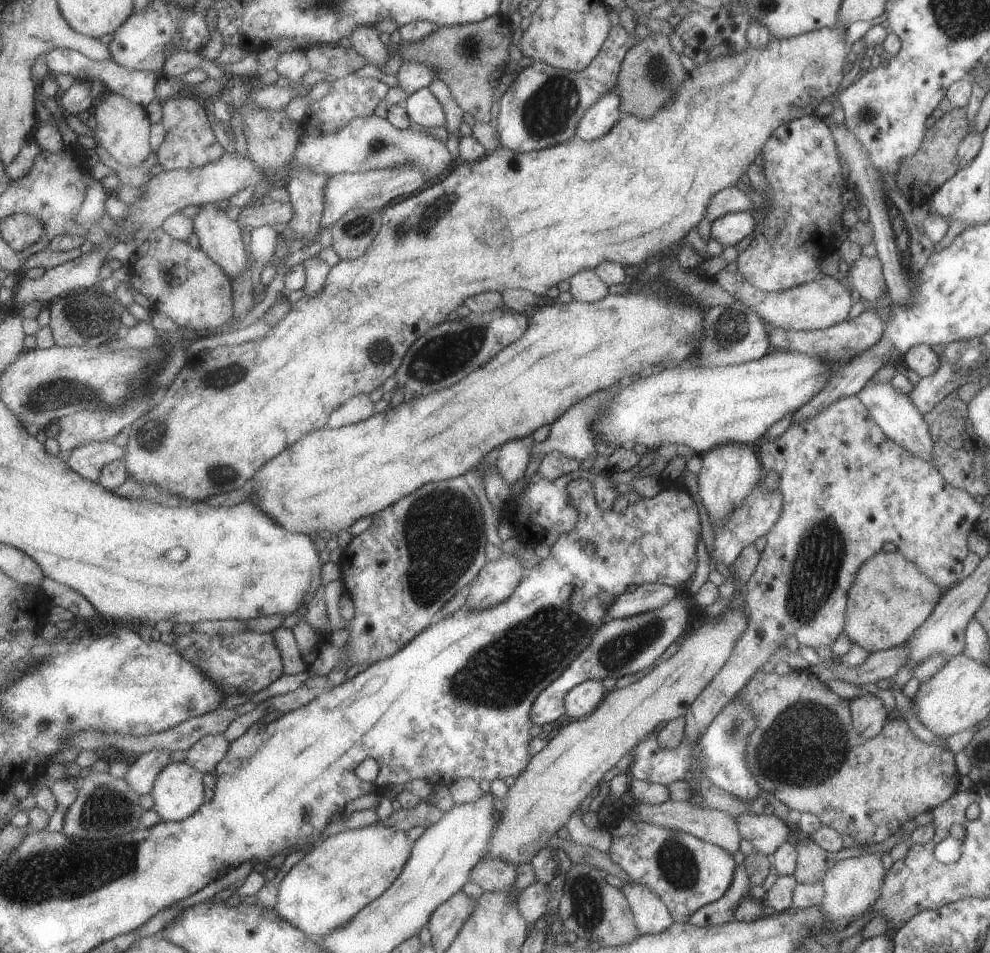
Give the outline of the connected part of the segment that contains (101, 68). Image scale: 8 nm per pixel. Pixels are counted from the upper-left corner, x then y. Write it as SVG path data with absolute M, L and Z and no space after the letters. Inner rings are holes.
M59 47L53 49L48 56L48 65L51 72L70 74L75 81L95 82L99 80L104 88L110 90L111 93L117 93L126 96L129 100L142 104L144 107L149 106L155 98L159 98L156 86L161 78L165 78L164 71L132 71L113 59L106 61L96 61L86 57L81 51Z

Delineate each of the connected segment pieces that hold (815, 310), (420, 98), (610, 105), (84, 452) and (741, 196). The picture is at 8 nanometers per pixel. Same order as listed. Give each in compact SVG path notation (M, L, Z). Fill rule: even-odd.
M719 270L713 278L725 292L744 305L747 305L765 324L780 326L786 331L814 331L826 329L831 325L845 321L847 312L855 299L854 293L845 282L837 282L829 275L823 275L817 281L803 283L779 292L763 292L751 286L737 271Z
M429 87L410 95L404 105L412 122L427 128L435 126L445 128L447 126L447 116L445 116L441 101Z
M615 89L608 95L604 95L583 113L575 135L584 141L592 141L607 134L607 131L610 131L621 117L619 103Z
M91 441L73 449L68 465L83 478L100 482L103 469L127 454L125 446L119 447L111 441Z
M734 185L716 192L708 200L704 218L709 222L729 213L751 210L750 198Z

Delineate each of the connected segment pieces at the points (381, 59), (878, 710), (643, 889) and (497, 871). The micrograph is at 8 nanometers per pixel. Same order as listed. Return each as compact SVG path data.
M361 25L352 34L351 46L355 47L365 58L370 60L370 64L374 64L379 68L383 66L389 58L391 52L381 40L381 33L374 25Z
M870 693L850 701L850 715L854 730L866 739L872 739L890 716L883 709L881 699Z
M623 881L620 891L626 896L641 935L661 932L673 923L667 907L643 883Z
M483 859L472 870L472 882L486 891L509 891L517 882L517 868L501 859Z

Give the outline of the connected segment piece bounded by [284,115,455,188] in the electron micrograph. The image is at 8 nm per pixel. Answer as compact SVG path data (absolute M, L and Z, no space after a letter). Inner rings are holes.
M373 115L370 117L357 117L348 122L340 131L319 135L305 135L300 139L294 160L288 166L288 175L284 180L285 188L290 184L298 169L308 169L315 173L336 175L337 173L367 172L375 169L391 168L415 161L421 165L428 179L441 176L453 160L449 148L437 138L424 132L408 128L400 129L393 126L385 117Z

